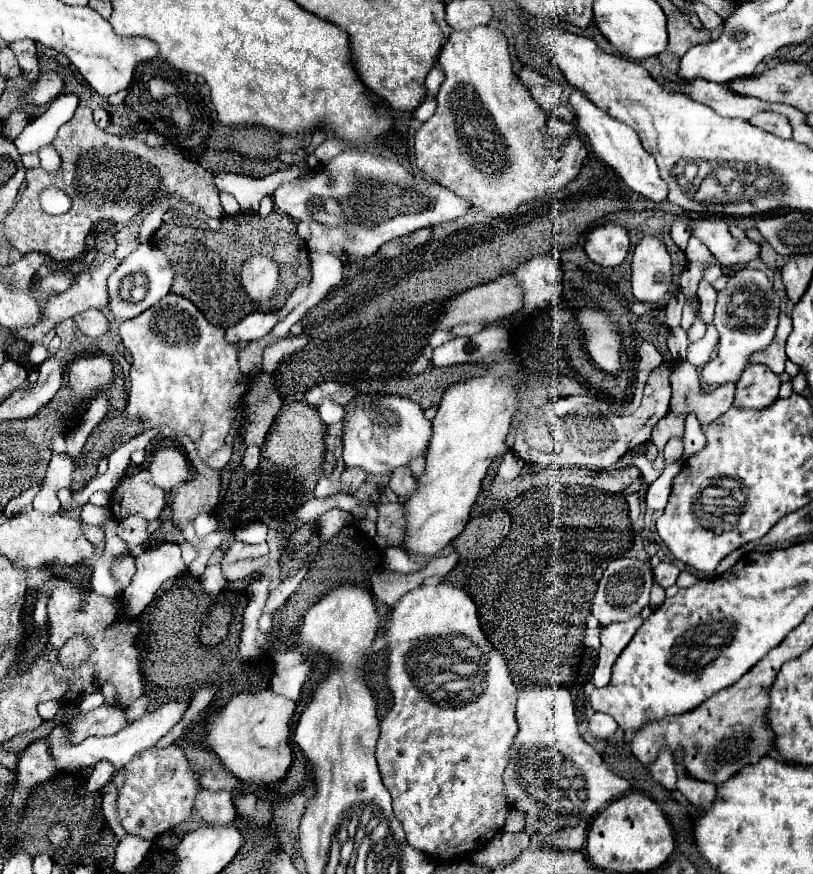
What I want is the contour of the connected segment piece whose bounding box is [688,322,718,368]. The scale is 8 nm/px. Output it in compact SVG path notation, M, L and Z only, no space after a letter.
M710 322L704 338L698 340L696 344L690 344L690 346L688 346L688 362L694 364L696 368L704 366L704 364L710 360L712 350L714 350L716 344L718 344L718 332L716 332L714 322Z

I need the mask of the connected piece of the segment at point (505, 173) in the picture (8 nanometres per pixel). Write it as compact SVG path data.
M474 26L474 28L468 28L468 30L452 30L448 42L444 44L442 52L440 52L440 58L436 62L440 66L440 70L444 72L444 82L440 86L440 92L436 96L436 102L438 102L438 108L436 108L436 114L422 124L422 128L416 132L414 136L414 150L416 150L416 164L418 168L434 182L442 184L442 186L448 186L452 192L456 192L458 196L462 198L468 198L472 202L472 206L480 212L486 212L486 214L492 214L492 216L500 216L500 214L506 214L506 212L514 212L520 204L524 202L530 202L530 198L538 196L538 194L544 194L546 190L560 190L564 188L582 168L582 162L588 154L582 138L580 138L580 132L576 130L576 126L564 122L562 118L556 118L556 116L550 116L546 114L536 100L532 100L530 92L516 80L514 72L512 72L512 62L510 62L510 54L508 54L508 42L506 42L506 36L502 30L494 28L494 26Z

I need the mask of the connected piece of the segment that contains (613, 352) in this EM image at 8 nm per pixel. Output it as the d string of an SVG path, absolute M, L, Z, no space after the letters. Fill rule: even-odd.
M582 308L578 322L582 326L584 346L592 360L610 374L616 374L620 368L620 336L616 324L596 308Z

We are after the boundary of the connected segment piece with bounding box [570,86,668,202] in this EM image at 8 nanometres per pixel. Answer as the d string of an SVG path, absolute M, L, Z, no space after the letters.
M572 86L572 92L570 92L570 106L576 112L576 120L574 122L576 122L578 130L582 130L588 136L588 142L590 142L592 150L598 154L598 158L602 158L608 166L612 166L622 176L622 180L626 182L626 186L630 190L634 190L640 196L650 198L654 202L666 200L668 186L658 174L656 160L642 148L640 138L636 138L636 132L628 124L616 122L616 118L604 114L604 110L600 110L596 104L592 104L588 100L588 96L576 86Z

